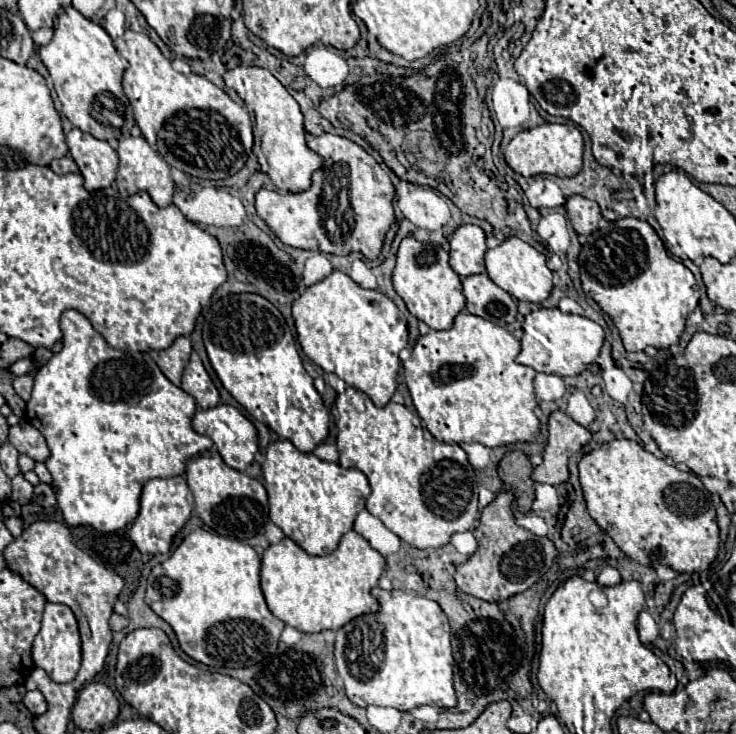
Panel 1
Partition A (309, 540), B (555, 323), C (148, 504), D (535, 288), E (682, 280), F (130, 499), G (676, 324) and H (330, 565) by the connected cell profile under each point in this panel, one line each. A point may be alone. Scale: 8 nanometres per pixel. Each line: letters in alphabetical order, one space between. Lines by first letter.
A
B
C
D
E G
F
H

